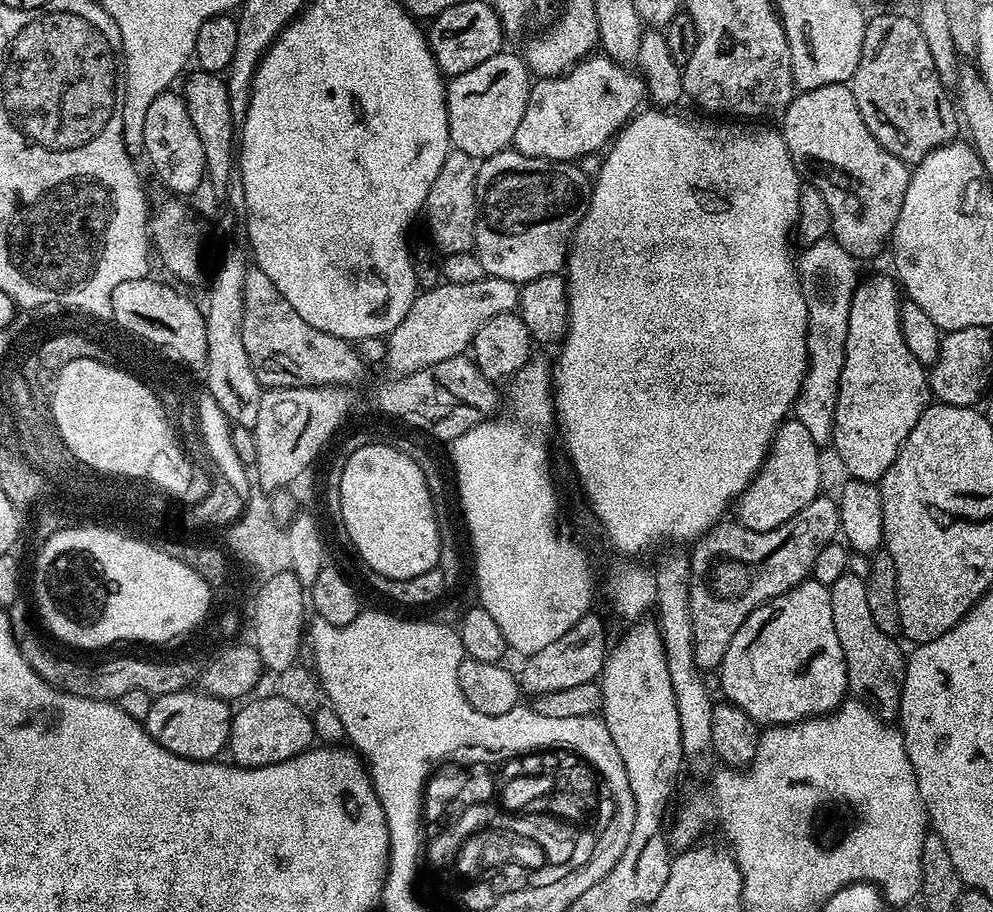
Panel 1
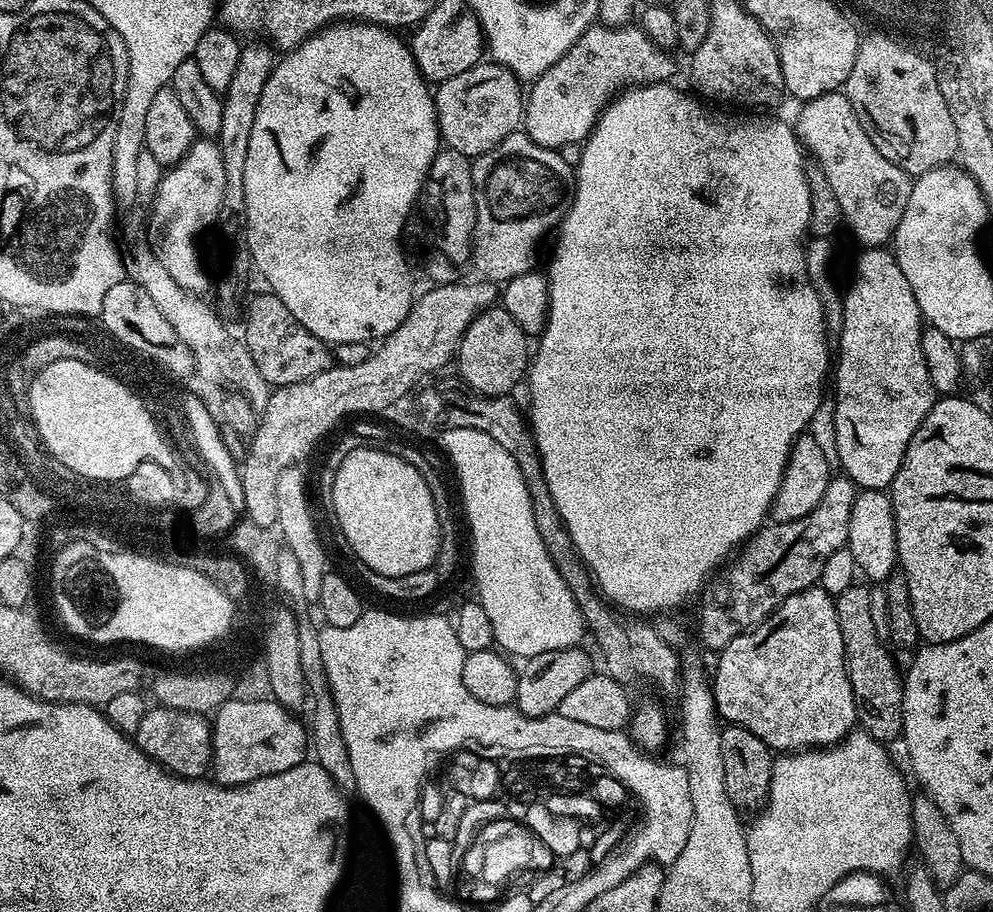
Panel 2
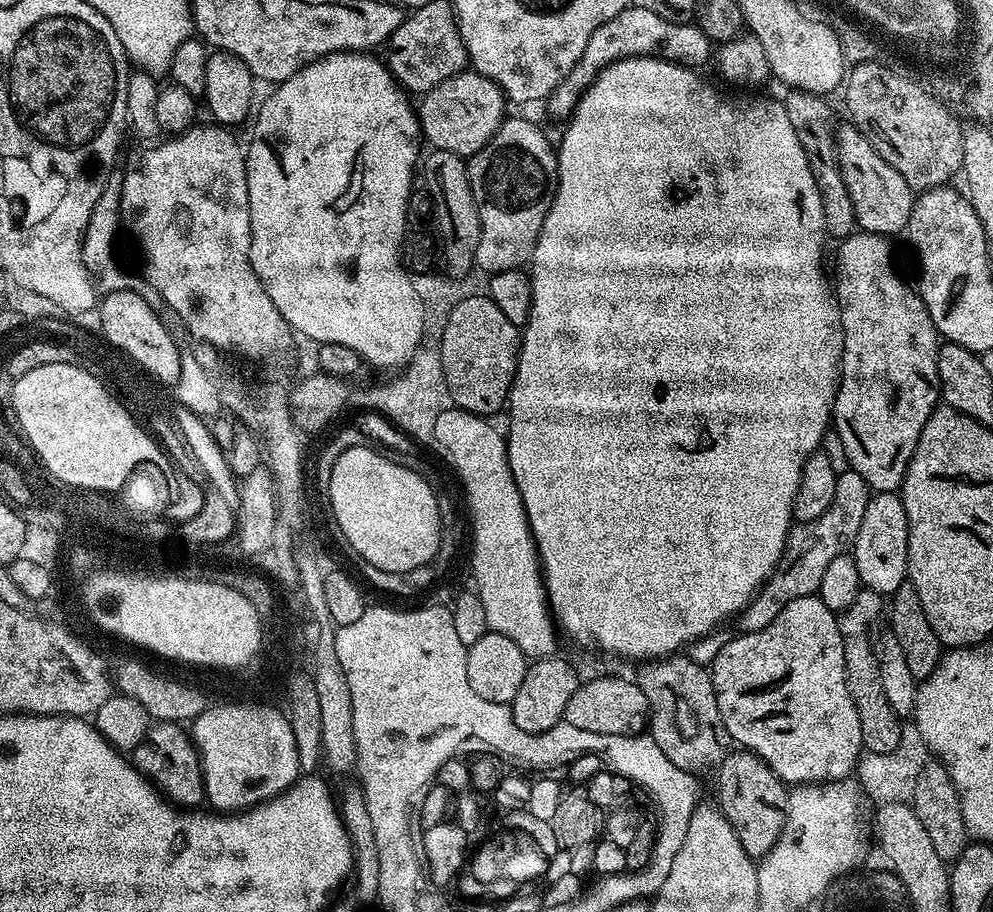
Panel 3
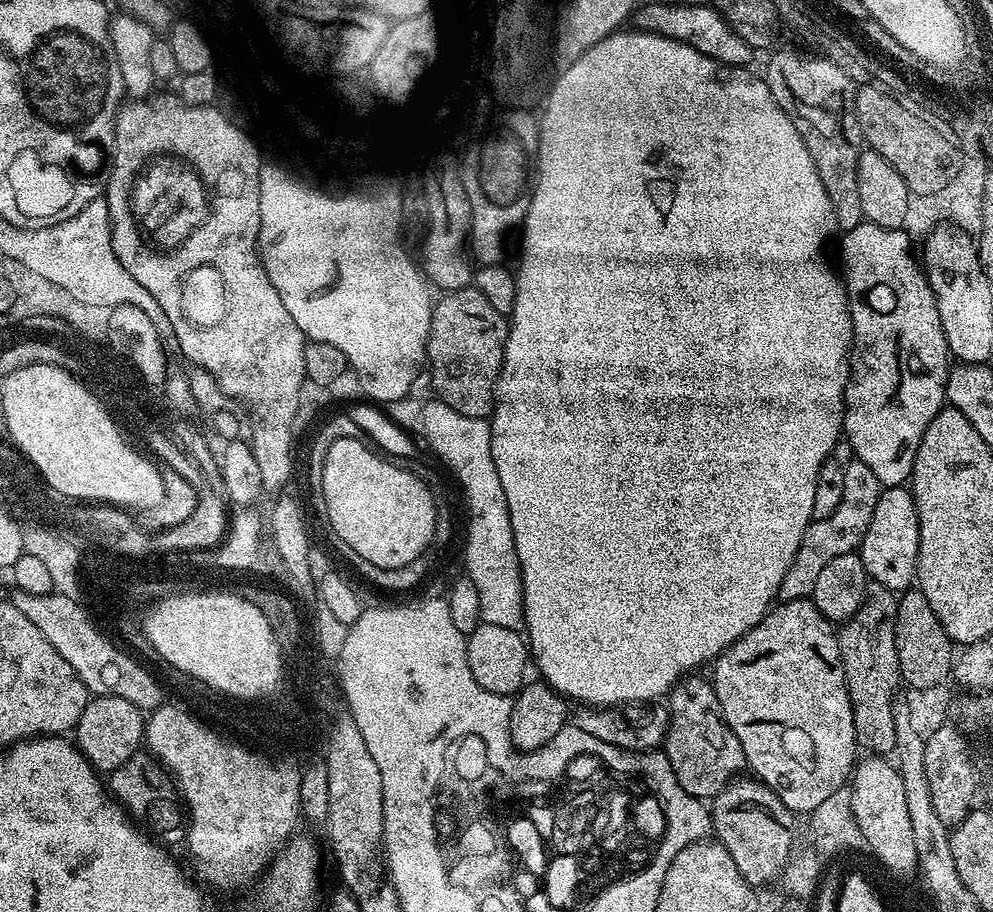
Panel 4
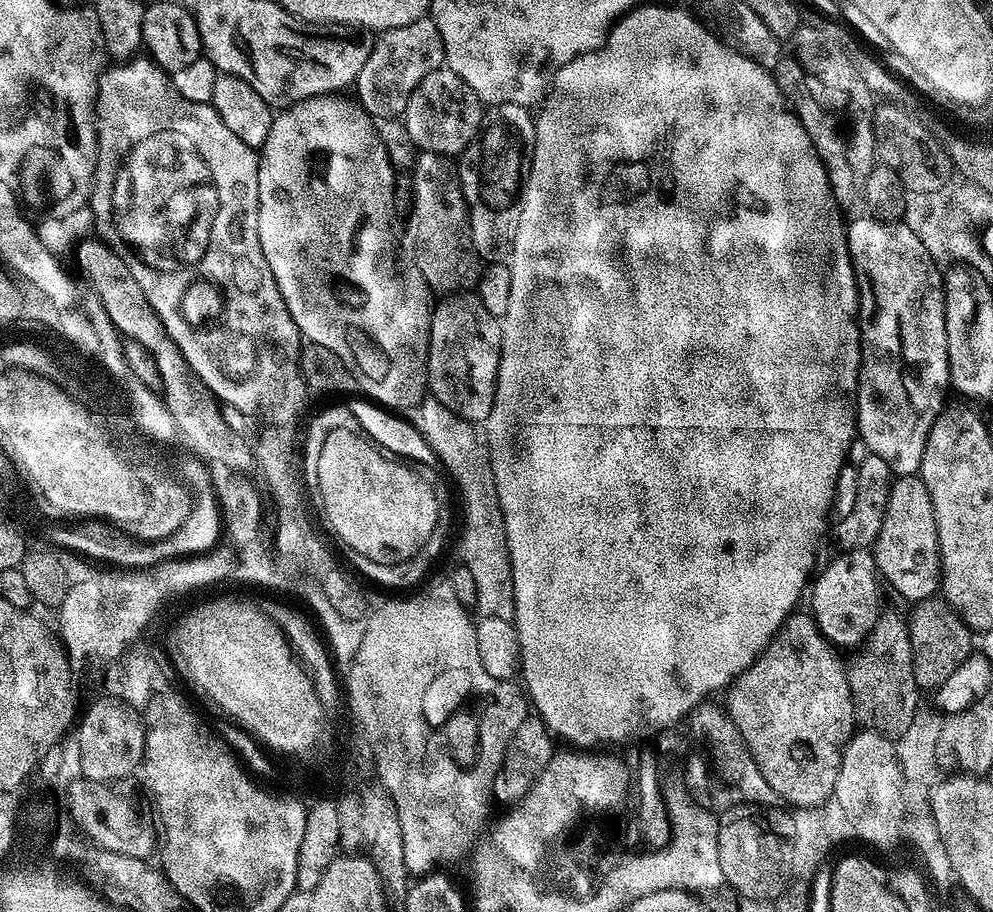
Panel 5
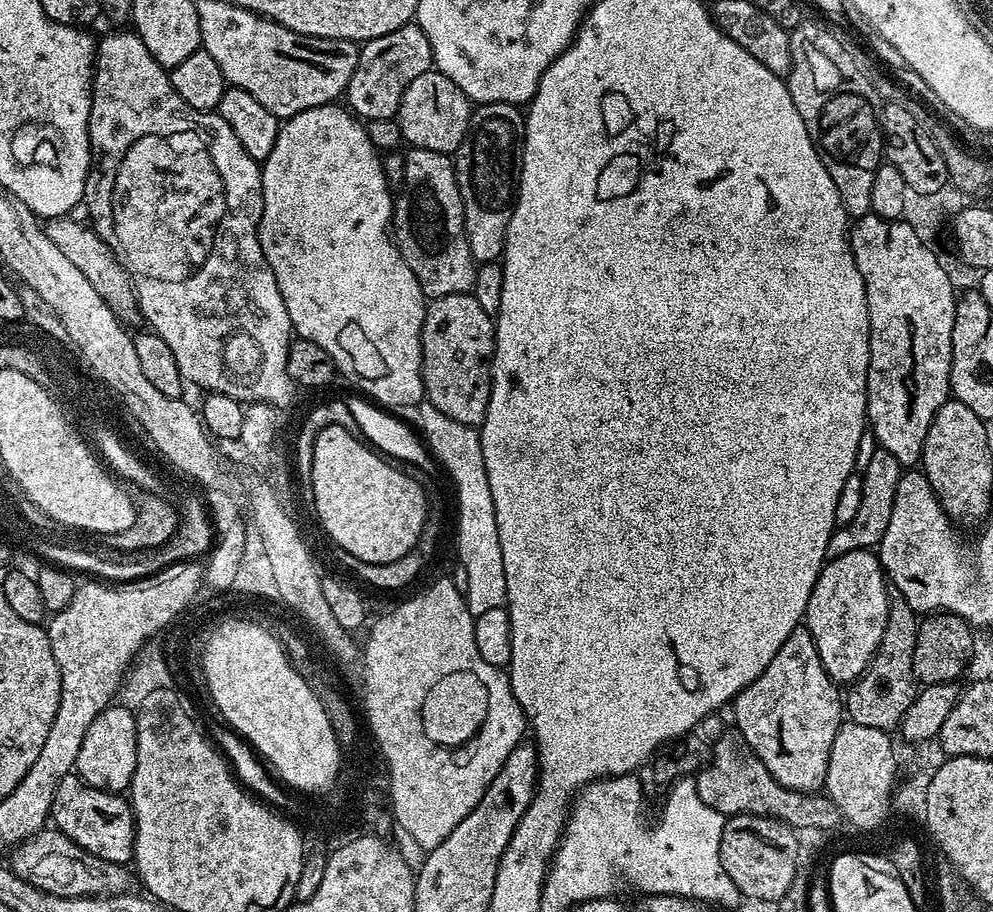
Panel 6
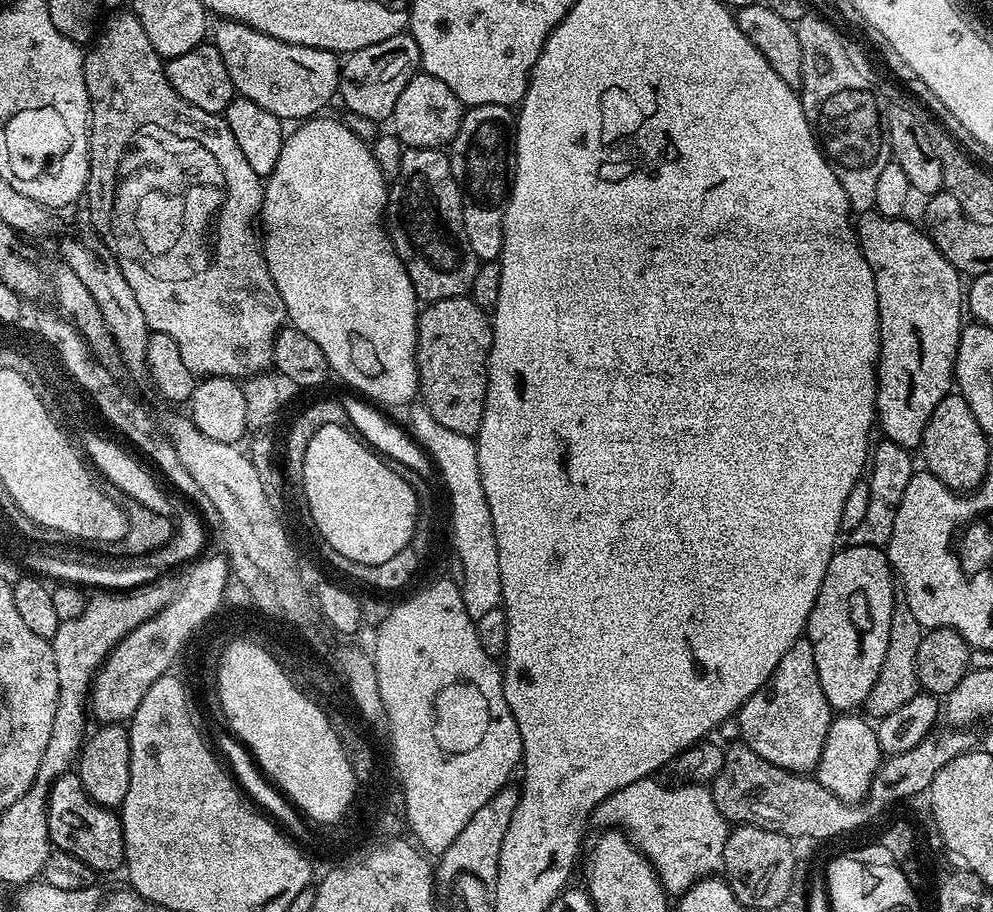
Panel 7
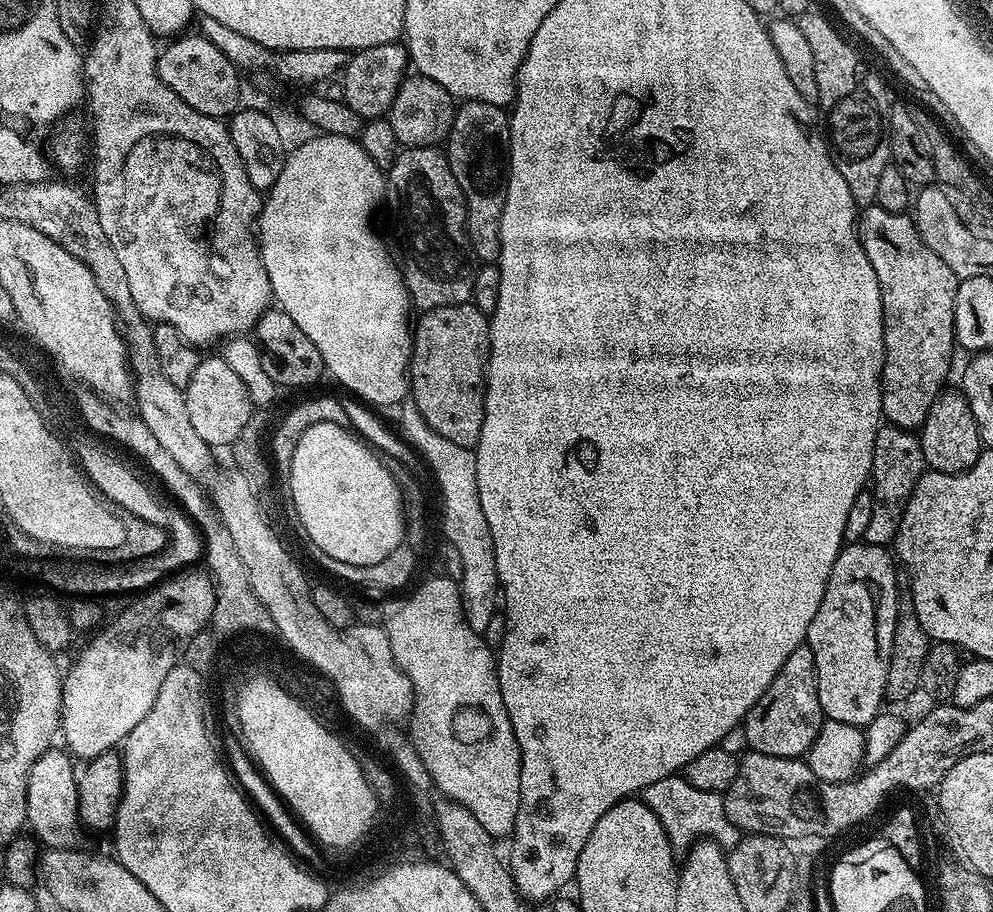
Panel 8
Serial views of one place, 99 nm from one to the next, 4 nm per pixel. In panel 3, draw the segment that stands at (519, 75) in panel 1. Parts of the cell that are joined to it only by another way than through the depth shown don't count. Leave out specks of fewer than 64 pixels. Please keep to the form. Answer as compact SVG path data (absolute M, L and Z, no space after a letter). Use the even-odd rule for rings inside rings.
M465 70L454 78L446 78L446 82L434 86L434 90L423 93L421 100L424 101L418 104L418 115L423 139L427 143L429 140L435 150L446 150L465 158L482 150L506 118L503 90L475 70Z

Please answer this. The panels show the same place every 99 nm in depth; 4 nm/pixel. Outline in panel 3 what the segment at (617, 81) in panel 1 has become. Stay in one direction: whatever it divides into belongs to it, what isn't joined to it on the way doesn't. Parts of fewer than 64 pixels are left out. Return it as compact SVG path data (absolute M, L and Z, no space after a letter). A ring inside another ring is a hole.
M633 3L618 14L614 14L614 18L610 18L610 22L602 22L602 26L598 26L598 30L594 30L594 34L590 34L590 42L586 42L586 50L582 50L582 58L578 58L578 62L564 76L563 82L548 95L546 107L548 107L550 115L561 116L561 118L571 116L576 109L576 103L580 101L580 95L591 86L597 74L607 64L613 64L615 60L625 60L627 56L655 56L658 54L661 60L672 60L676 64L685 64L688 68L700 70L703 69L702 66L707 60L709 63L713 59L714 42L696 22L686 24L670 22L666 18L662 18L662 14L658 14L651 6L644 5L643 8L642 5L635 4Z

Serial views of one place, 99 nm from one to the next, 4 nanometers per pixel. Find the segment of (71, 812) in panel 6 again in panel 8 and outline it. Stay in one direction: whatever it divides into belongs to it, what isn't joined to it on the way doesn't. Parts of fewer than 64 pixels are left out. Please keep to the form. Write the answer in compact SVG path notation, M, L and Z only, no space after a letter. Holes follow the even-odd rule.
M63 747L47 748L34 764L30 766L28 785L26 786L26 821L27 827L32 827L31 835L35 837L45 849L76 848L79 845L82 825L78 810L78 779L74 760Z

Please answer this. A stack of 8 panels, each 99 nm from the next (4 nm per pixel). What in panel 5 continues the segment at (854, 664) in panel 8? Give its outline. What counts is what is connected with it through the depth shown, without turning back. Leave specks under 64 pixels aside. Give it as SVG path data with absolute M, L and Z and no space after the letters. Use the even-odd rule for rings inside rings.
M853 548L841 551L839 554L841 556L834 557L824 569L821 567L811 581L810 615L820 627L820 632L833 646L852 650L868 637L876 617L882 611L881 585L878 583L876 557L869 549ZM876 580L878 585L876 585Z

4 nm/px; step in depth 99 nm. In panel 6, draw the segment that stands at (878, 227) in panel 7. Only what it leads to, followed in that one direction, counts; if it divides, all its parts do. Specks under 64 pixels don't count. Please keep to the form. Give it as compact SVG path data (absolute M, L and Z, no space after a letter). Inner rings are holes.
M867 215L861 216L855 221L850 232L852 242L852 253L856 259L858 270L864 279L866 286L866 302L868 303L868 313L870 314L870 366L868 367L868 424L870 432L876 435L876 444L885 448L902 466L912 466L924 455L924 443L926 442L926 430L930 430L930 422L934 414L949 399L950 389L950 362L952 361L952 331L954 330L954 318L956 317L956 302L958 292L952 289L952 280L948 277L946 269L940 265L940 260L924 245L925 237L917 232L911 224L903 219L887 220L881 216Z

